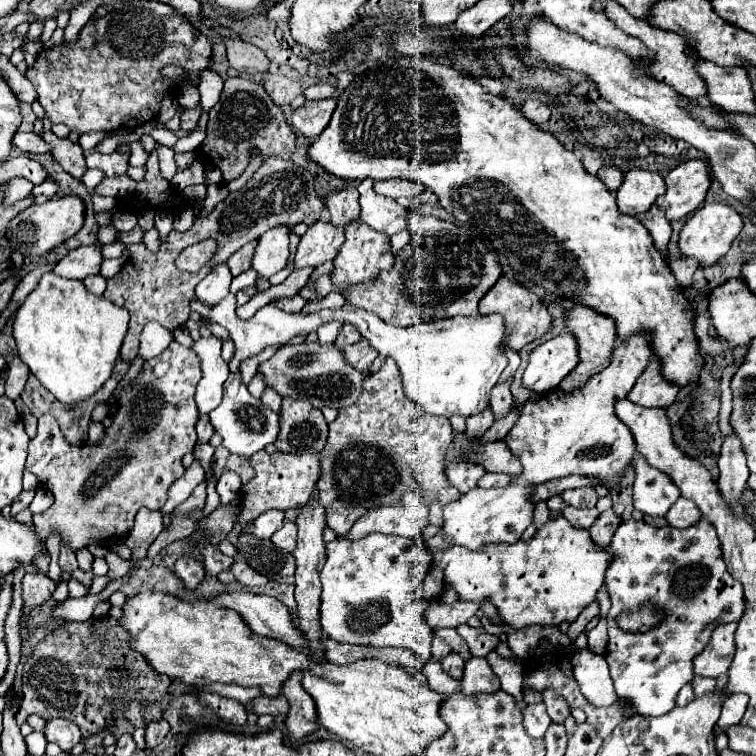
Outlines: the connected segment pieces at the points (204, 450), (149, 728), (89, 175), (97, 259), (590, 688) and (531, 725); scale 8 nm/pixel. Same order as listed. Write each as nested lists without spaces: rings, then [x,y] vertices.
[[[197,444],[194,448],[194,457],[197,458],[205,469],[205,479],[211,477],[210,460],[215,453],[215,449],[209,444]]]
[[[160,719],[160,721],[154,721],[154,723],[148,723],[146,725],[146,747],[148,749],[154,749],[156,745],[160,745],[160,741],[168,735],[168,721]]]
[[[88,169],[88,171],[84,173],[84,177],[82,177],[82,183],[88,187],[90,193],[94,193],[96,185],[98,185],[102,179],[104,179],[104,173],[102,173],[102,171],[98,171],[98,169]]]
[[[96,245],[78,247],[56,263],[54,273],[66,279],[84,279],[88,275],[96,275],[100,271],[100,263],[102,263],[100,247]]]
[[[578,647],[572,657],[572,669],[580,691],[592,705],[608,707],[618,699],[604,655],[596,655],[586,647]]]
[[[544,703],[528,705],[522,713],[524,713],[524,729],[526,729],[526,733],[530,737],[534,737],[534,739],[542,739],[546,729],[552,723],[552,719],[548,717],[548,713],[544,709]]]

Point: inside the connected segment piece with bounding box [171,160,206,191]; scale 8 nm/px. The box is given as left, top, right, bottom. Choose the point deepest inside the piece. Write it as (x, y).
(193, 175)

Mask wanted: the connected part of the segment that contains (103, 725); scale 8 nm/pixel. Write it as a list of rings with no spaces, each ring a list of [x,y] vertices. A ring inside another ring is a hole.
[[[112,617],[104,619],[90,619],[84,623],[68,623],[52,633],[48,633],[30,653],[30,657],[24,663],[22,669],[22,703],[20,711],[16,713],[16,723],[22,725],[30,713],[40,715],[42,719],[52,719],[52,717],[64,717],[76,723],[82,731],[82,737],[88,737],[92,733],[110,729],[112,725],[112,699],[116,697],[136,697],[140,701],[160,701],[170,687],[174,679],[168,675],[160,675],[152,669],[148,661],[144,661],[142,653],[132,651],[128,645],[128,631]],[[116,671],[130,671],[132,677],[130,681],[120,681]]]

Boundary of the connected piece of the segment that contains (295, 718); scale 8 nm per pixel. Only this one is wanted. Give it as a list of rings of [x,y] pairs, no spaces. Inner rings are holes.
[[[294,673],[288,679],[288,683],[284,685],[284,695],[290,705],[284,723],[290,733],[290,739],[294,739],[294,741],[306,737],[308,733],[314,733],[318,729],[314,699],[300,687],[300,677],[302,675]]]

